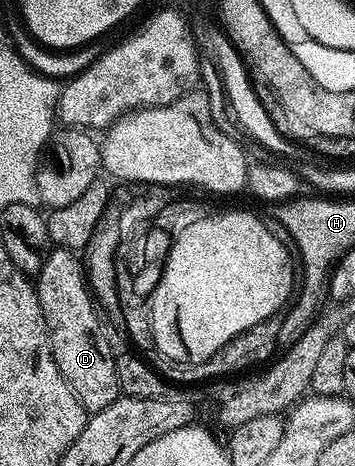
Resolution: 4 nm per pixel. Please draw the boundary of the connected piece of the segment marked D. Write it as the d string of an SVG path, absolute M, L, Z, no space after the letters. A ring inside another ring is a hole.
M49 249L48 256L44 259L39 274L35 275L34 285L38 300L42 304L44 319L48 325L48 339L52 345L52 355L62 372L62 376L75 392L76 399L84 405L85 411L88 412L95 412L114 404L114 400L122 397L118 372L116 371L117 355L114 351L112 352L112 346L108 343L103 328L100 327L101 315L98 313L97 307L94 305L94 299L88 289L86 271L81 259L70 250Z

